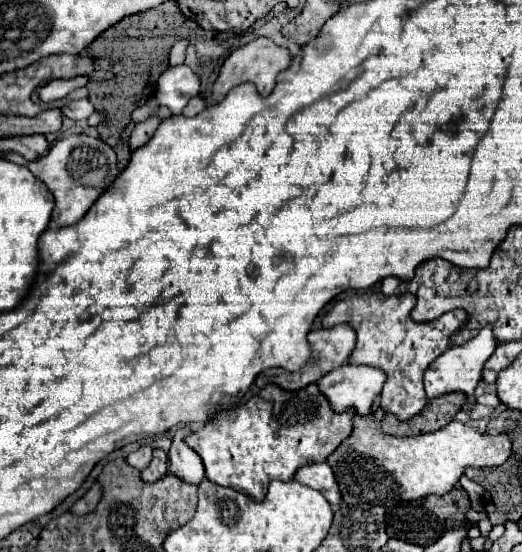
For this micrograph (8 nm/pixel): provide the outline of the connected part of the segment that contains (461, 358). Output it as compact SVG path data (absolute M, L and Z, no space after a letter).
M484 326L472 340L468 340L466 344L462 346L452 346L448 348L442 356L438 356L430 366L428 370L424 372L424 388L426 388L426 396L428 398L436 398L436 396L442 396L442 394L448 394L448 392L464 392L468 396L474 394L474 388L476 384L480 382L482 378L482 368L484 368L484 362L492 356L492 352L496 350L498 342L492 334L492 326Z

